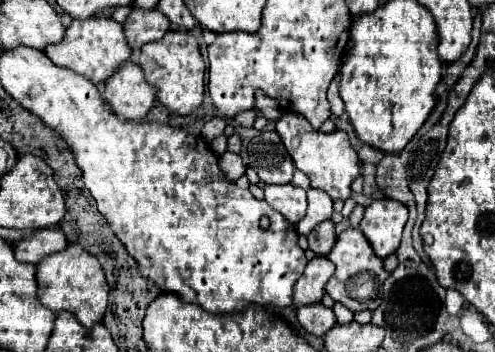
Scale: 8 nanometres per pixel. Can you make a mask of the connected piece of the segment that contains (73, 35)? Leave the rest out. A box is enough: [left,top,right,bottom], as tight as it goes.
[44,16,132,84]

